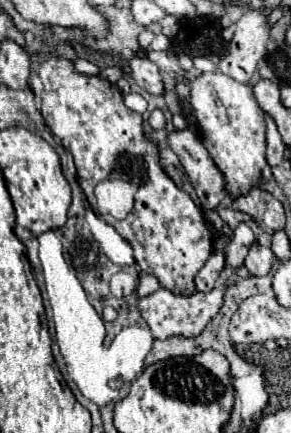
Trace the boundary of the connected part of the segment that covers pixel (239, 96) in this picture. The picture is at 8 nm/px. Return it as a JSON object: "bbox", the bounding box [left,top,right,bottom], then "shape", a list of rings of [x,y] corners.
{"bbox":[191,73,267,197],"shape":[[[203,73],[191,83],[191,105],[201,129],[201,141],[223,173],[231,197],[247,193],[259,183],[261,169],[267,165],[266,123],[252,87],[223,73]]]}

